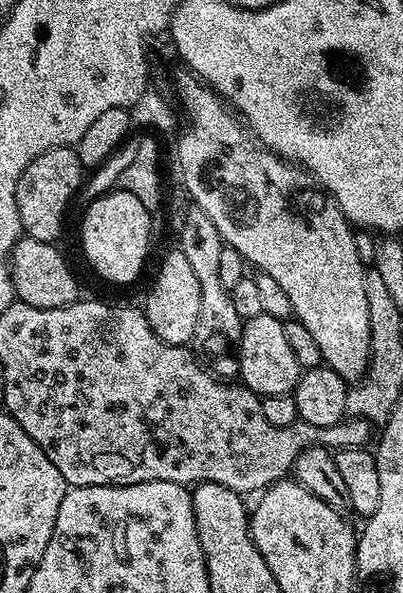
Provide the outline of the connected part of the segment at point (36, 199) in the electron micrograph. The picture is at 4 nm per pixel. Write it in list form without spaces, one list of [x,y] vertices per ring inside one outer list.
[[[73,147],[49,148],[28,162],[24,174],[20,174],[20,182],[16,182],[16,210],[20,210],[25,235],[45,244],[58,242],[62,236],[62,223],[66,220],[66,207],[77,194],[82,175],[84,169]]]

